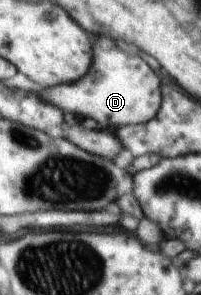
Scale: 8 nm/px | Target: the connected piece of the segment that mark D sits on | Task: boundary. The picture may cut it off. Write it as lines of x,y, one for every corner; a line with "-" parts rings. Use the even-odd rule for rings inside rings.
100,41
92,42
92,50
92,67
84,77
72,83
41,89
37,92
38,97
79,120
92,118
98,127
128,126
152,119
160,105
160,82
150,68
136,55
126,55
118,47
112,47
110,53
110,49
104,49

